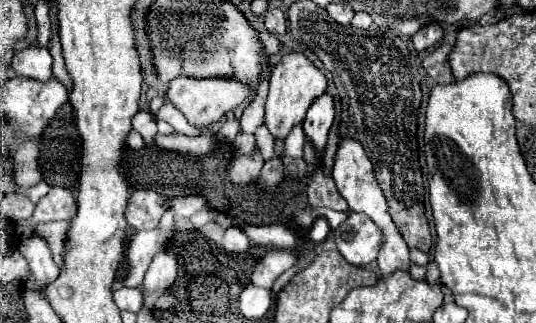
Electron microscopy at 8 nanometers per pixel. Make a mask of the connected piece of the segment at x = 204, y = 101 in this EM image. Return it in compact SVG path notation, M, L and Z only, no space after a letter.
M177 77L171 81L171 87L167 91L167 99L177 105L177 109L187 117L187 121L195 127L203 127L209 123L219 121L227 111L241 105L251 95L251 87L235 77L223 79L223 77L209 77L209 79L193 79L193 77Z

